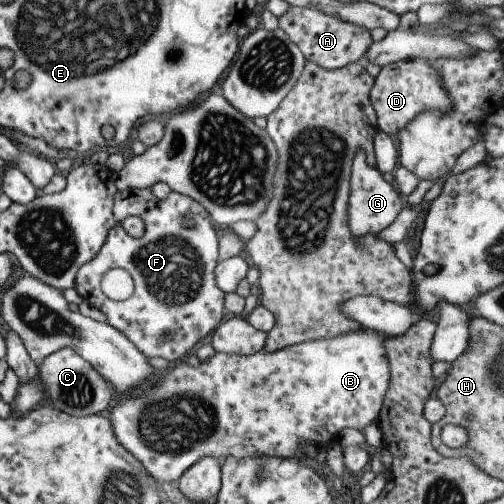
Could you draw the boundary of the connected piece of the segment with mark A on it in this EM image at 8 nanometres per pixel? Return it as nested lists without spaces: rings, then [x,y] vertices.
[[[292,7],[281,16],[279,28],[300,48],[307,61],[334,71],[347,65],[363,62],[368,48],[373,44],[374,33],[365,27],[345,22],[336,15],[307,7]]]

